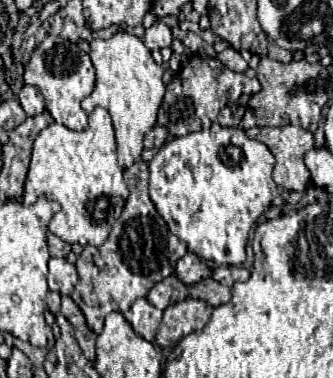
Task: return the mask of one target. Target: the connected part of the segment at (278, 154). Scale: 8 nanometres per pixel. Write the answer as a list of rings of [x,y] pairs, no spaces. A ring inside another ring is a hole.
[[[286,124],[278,128],[250,128],[246,134],[270,148],[276,158],[274,182],[286,190],[304,192],[310,182],[310,172],[304,164],[304,154],[314,148],[312,132]]]

